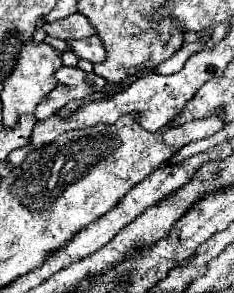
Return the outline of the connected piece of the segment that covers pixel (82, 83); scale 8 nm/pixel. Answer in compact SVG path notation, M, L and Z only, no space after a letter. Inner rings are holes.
M61 67L55 73L55 79L57 79L55 91L47 93L47 97L43 97L43 101L35 109L37 121L49 119L57 109L67 105L69 101L89 99L91 95L99 93L107 85L107 81L103 77L99 77L95 73L85 73L77 67Z

